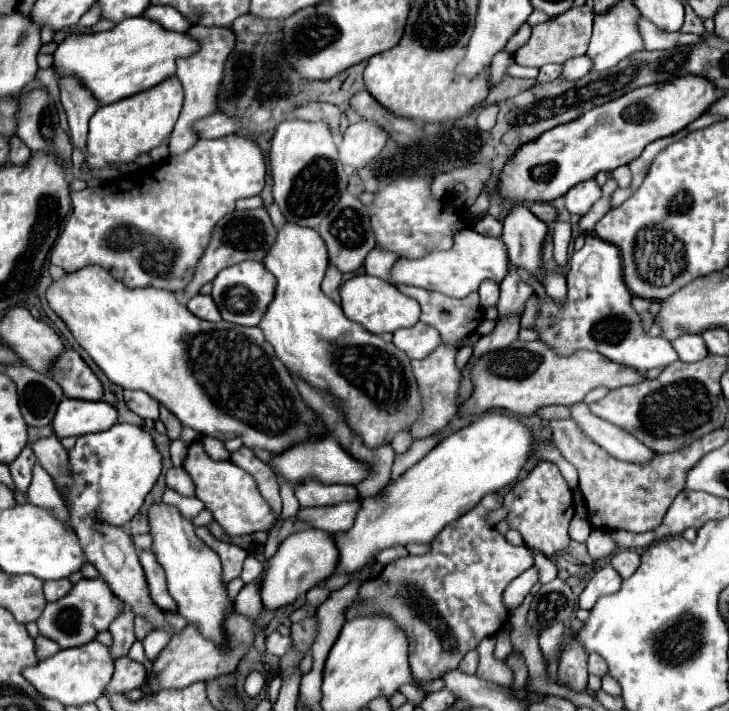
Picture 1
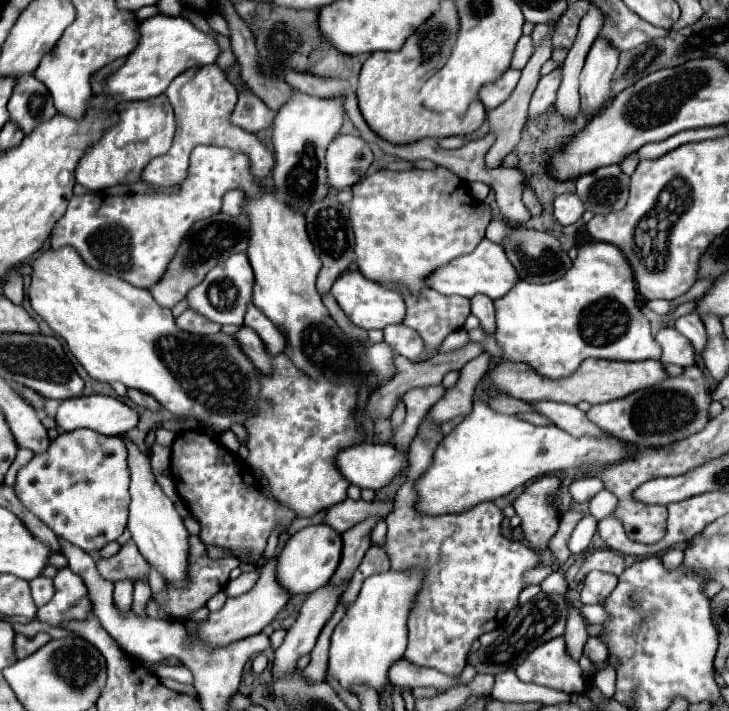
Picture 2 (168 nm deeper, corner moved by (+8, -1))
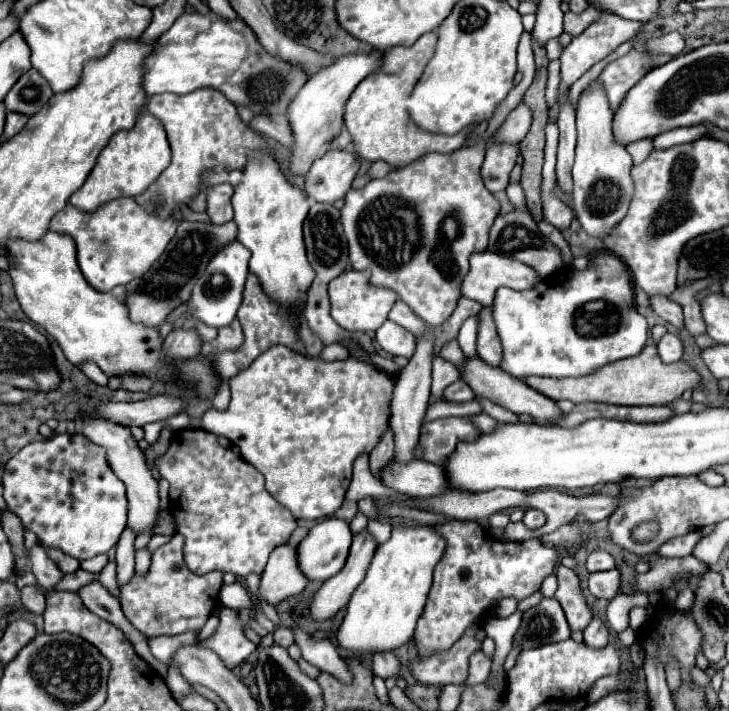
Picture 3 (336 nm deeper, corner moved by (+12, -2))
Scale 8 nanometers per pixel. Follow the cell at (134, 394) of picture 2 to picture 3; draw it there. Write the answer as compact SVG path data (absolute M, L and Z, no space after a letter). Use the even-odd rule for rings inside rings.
M114 376L108 382L110 390L130 390L130 392L148 392L152 386L152 380L146 376Z

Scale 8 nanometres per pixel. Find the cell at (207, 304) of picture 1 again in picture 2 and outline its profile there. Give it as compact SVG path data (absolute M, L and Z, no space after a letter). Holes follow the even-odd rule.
M186 309L178 319L176 319L176 325L182 329L182 331L188 331L192 335L216 335L220 331L220 325L218 323L212 323L208 319L204 319L202 315Z

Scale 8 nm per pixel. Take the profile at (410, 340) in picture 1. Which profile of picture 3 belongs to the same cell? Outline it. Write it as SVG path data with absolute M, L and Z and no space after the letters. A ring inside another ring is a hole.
M386 320L380 330L376 330L376 342L390 354L390 356L404 356L412 358L416 350L416 336L392 320Z

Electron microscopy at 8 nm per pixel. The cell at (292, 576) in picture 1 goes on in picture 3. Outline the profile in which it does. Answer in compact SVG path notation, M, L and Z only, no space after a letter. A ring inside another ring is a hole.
M336 518L318 522L296 548L300 572L312 582L328 580L344 566L350 544L348 522Z

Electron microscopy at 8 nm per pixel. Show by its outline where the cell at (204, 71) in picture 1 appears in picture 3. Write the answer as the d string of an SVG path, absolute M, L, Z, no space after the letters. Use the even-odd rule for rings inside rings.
M198 88L192 94L154 94L148 100L148 112L162 120L166 128L166 136L172 148L172 162L162 174L156 178L154 184L140 196L136 202L158 216L168 218L170 210L178 204L186 204L198 192L200 172L212 166L226 166L242 170L248 162L248 152L252 150L268 150L268 142L264 136L250 130L238 116L234 104L226 100L220 90L214 88Z

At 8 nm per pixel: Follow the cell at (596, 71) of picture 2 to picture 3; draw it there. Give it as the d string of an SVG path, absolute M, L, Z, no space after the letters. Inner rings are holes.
M592 80L588 88L578 98L578 112L576 112L576 126L578 126L578 144L576 144L576 160L572 168L574 176L574 212L580 226L596 236L604 238L604 234L618 224L632 200L632 158L624 146L616 144L612 138L612 108L602 88L600 80Z

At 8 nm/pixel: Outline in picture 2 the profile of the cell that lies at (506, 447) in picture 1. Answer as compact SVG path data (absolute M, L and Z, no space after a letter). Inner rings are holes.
M480 399L474 401L474 411L440 443L434 453L432 467L416 483L416 511L428 515L446 515L472 509L482 501L494 501L508 495L528 481L568 469L608 467L620 461L636 459L640 447L624 443L614 435L572 437L566 431L548 425L536 427L520 421L514 415L492 411Z

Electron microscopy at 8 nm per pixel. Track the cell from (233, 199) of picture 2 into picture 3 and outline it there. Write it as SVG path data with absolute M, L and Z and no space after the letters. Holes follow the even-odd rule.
M218 184L208 188L208 218L214 224L224 224L228 220L232 220L232 204L230 198L234 194L234 188L230 184Z

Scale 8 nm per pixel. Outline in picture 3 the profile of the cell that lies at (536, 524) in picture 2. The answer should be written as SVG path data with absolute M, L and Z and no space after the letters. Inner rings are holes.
M526 510L522 522L526 524L526 528L540 528L540 526L544 526L546 516L540 510Z

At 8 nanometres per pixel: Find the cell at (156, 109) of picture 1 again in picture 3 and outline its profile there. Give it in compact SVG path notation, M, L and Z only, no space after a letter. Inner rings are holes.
M140 112L136 118L134 128L116 132L106 148L100 152L96 166L88 174L86 182L70 196L70 204L74 204L80 210L92 212L100 204L120 198L120 196L138 196L142 194L154 180L160 176L160 172L170 164L170 146L166 140L166 130L162 128L162 122L156 120L150 112Z

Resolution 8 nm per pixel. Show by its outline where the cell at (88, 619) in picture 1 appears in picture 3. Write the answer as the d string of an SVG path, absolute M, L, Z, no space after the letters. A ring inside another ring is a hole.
M36 546L32 550L30 562L32 562L32 572L36 576L36 582L46 592L56 590L56 584L64 578L64 572L60 572L60 568L56 568L56 564L46 556L46 552L42 550L42 546Z

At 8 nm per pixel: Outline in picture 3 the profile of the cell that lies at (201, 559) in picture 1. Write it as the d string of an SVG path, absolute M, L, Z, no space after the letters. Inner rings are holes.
M90 418L84 420L84 428L82 434L90 436L90 440L102 448L106 448L108 454L108 462L114 470L114 474L124 482L126 486L126 496L128 496L128 528L134 534L142 534L142 532L152 532L158 526L160 520L160 496L158 496L158 482L154 480L148 464L146 464L146 456L144 452L138 448L130 428L108 422L108 420L98 420L98 418Z

